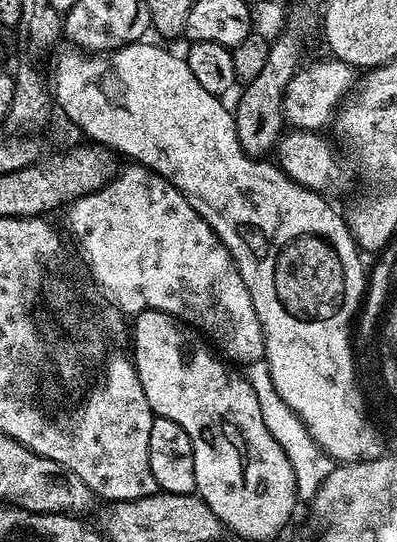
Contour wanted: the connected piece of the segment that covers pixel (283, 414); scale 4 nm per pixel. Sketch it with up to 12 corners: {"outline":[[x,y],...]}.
{"outline":[[266,362],[245,377],[273,441],[293,465],[296,496],[314,499],[336,460],[273,389]]}

